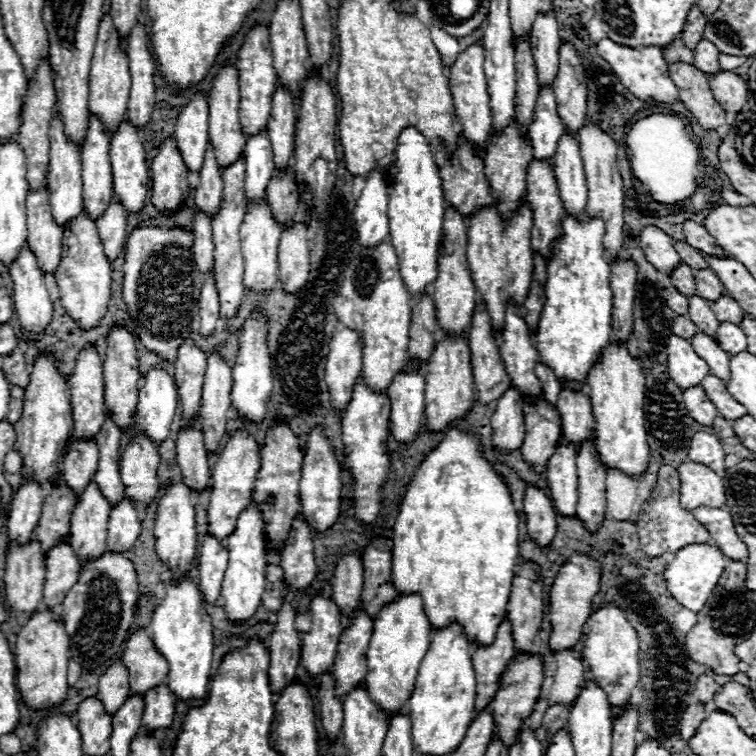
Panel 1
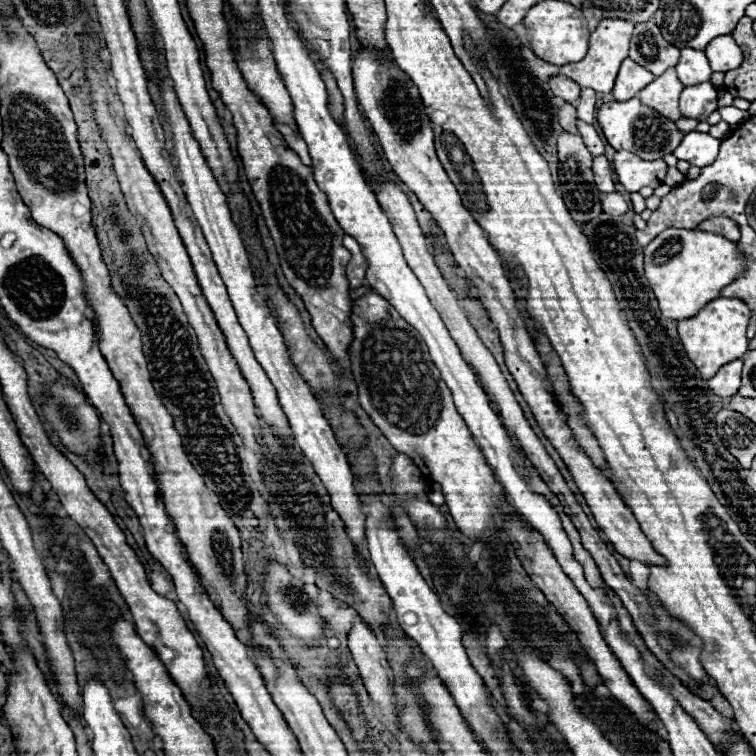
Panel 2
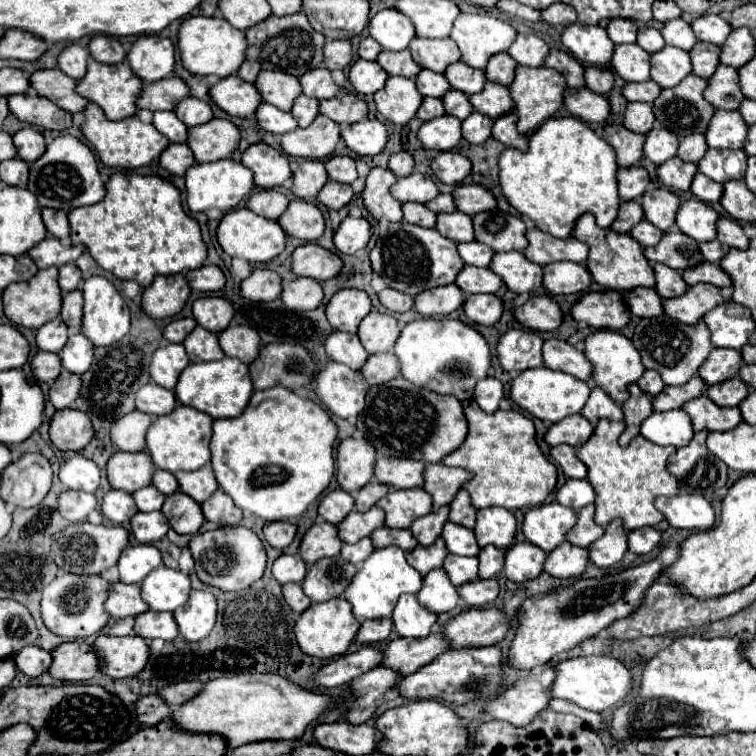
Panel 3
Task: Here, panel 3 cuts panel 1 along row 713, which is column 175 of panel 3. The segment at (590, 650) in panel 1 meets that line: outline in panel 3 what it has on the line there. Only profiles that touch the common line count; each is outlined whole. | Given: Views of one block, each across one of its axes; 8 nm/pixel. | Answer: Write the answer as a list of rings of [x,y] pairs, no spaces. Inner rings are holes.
[[[192,590],[192,596],[184,606],[174,610],[174,620],[180,634],[188,642],[202,640],[214,628],[216,622],[216,598],[204,590]]]

